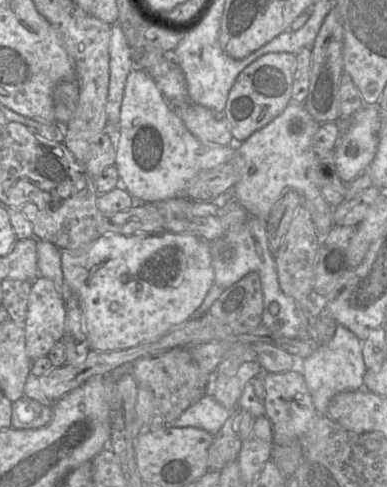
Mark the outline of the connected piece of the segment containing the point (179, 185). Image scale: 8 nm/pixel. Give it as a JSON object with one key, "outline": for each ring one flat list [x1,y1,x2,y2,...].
{"outline":[[134,67,130,71,121,106,115,165,120,176,120,185,133,196,136,203,153,204,181,196,188,183,200,172,230,163,234,154,233,143,222,146,200,141,187,129,154,79,142,68]]}

